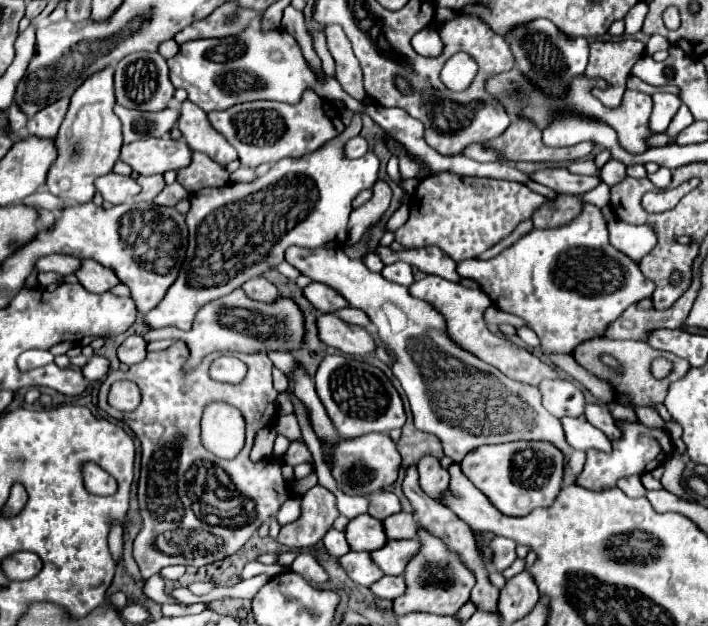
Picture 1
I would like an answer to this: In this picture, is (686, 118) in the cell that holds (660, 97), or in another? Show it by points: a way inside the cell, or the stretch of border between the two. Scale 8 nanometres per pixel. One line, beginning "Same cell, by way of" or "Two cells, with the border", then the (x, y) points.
Two cells, with the border (666, 132), (667, 128), (669, 127), (669, 124), (671, 123), (671, 120), (673, 119), (673, 116), (675, 116), (675, 114), (679, 111), (681, 104)

